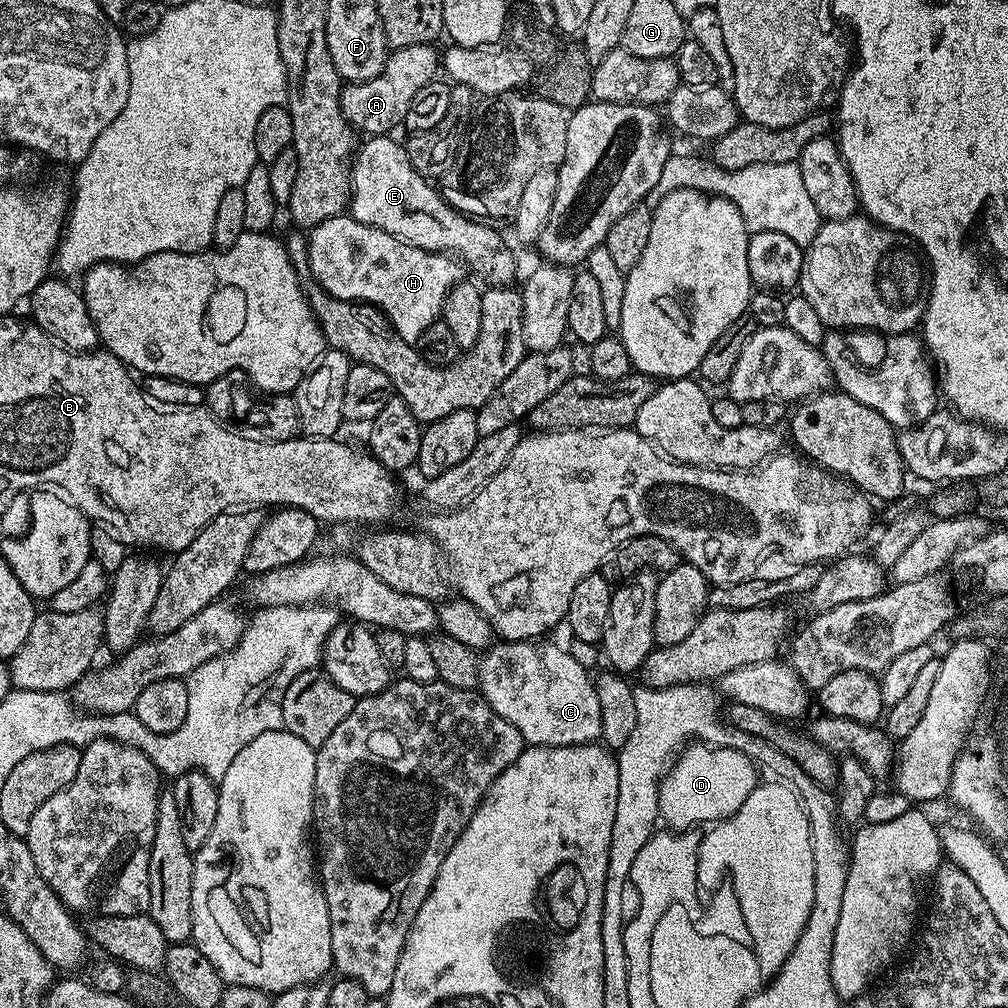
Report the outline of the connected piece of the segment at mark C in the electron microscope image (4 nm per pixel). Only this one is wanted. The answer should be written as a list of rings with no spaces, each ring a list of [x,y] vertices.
[[[500,642],[483,657],[482,679],[478,685],[489,706],[502,714],[510,726],[522,734],[525,745],[537,748],[573,748],[576,745],[591,745],[601,739],[602,710],[598,706],[598,694],[593,677],[568,652],[552,648],[548,660],[532,649],[528,642]]]

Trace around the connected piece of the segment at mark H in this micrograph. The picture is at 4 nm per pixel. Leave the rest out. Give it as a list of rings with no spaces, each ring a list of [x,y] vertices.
[[[351,214],[332,216],[316,225],[307,233],[306,247],[310,274],[315,283],[321,284],[330,295],[337,296],[339,300],[373,304],[392,323],[396,333],[410,345],[415,345],[422,332],[441,319],[448,295],[462,280],[460,268],[452,261],[455,259],[451,255],[427,252],[407,244],[386,230],[358,222]]]

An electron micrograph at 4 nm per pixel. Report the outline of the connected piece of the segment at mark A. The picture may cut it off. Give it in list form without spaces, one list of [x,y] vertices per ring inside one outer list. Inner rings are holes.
[[[419,44],[418,46],[406,46],[398,48],[388,53],[388,61],[384,64],[384,69],[373,80],[361,82],[348,82],[340,89],[340,115],[353,129],[368,132],[369,137],[382,136],[391,133],[395,124],[399,125],[403,121],[406,110],[410,110],[410,98],[426,86],[426,82],[437,79],[438,76],[438,54],[433,51],[432,44]]]

